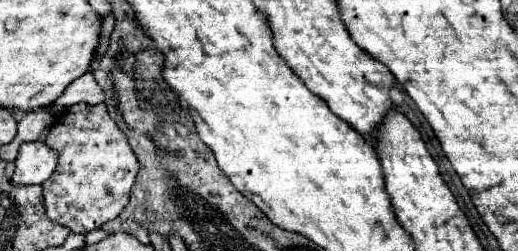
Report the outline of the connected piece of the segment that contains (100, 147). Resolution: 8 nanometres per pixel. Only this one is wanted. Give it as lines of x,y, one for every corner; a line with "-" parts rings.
74,104
50,128
46,136
46,144
58,152
56,172
42,184
46,216
52,222
70,228
76,234
88,234
92,230
98,230
108,220
114,220
122,212
122,208
128,204
130,188
138,174
138,158
134,150
130,148
126,134
110,118
106,106
104,104
96,104
96,106

